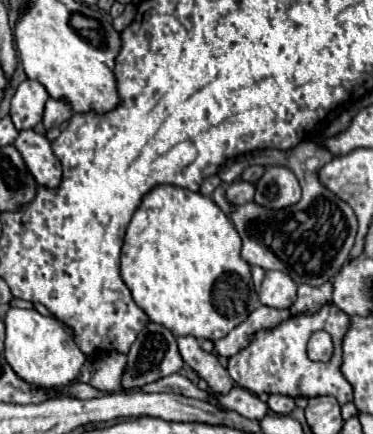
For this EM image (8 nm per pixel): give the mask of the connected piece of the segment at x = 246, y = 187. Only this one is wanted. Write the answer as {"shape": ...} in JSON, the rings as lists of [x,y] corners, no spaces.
{"shape":[[[233,181],[227,191],[225,191],[225,197],[231,205],[243,205],[243,203],[249,203],[253,201],[253,191],[255,191],[255,185],[253,183],[245,183],[245,181]]]}

